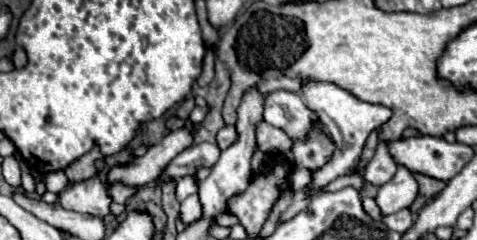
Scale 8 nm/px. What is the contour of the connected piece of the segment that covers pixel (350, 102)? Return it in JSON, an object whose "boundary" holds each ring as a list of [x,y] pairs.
{"boundary":[[[304,80],[300,96],[302,96],[304,104],[312,112],[316,112],[316,116],[322,120],[322,124],[326,126],[326,130],[330,132],[330,136],[336,142],[336,152],[334,152],[332,160],[324,168],[312,172],[314,180],[310,186],[324,188],[338,176],[358,172],[356,164],[358,164],[358,158],[360,158],[360,152],[362,152],[362,146],[364,146],[368,134],[372,130],[376,130],[380,124],[384,124],[392,116],[392,110],[384,108],[382,104],[368,104],[364,100],[356,100],[356,96],[352,96],[348,90],[344,90],[332,82],[320,82],[320,80]]]}

